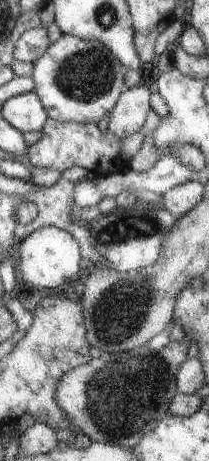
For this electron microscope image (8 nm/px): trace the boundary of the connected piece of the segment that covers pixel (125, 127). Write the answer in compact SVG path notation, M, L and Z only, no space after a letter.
M144 83L121 92L116 104L108 111L107 131L123 140L139 130L149 113L149 95Z

